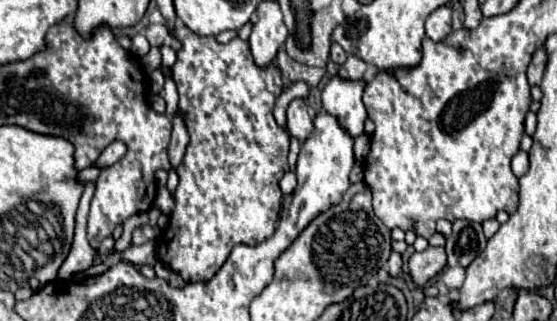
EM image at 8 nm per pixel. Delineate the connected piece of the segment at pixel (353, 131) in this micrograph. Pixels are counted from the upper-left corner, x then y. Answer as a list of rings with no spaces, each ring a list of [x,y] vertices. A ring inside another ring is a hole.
[[[331,78],[321,92],[323,110],[327,114],[333,114],[351,138],[363,134],[363,122],[367,118],[361,94],[363,82],[345,82],[339,78]]]

